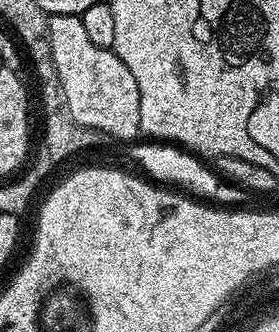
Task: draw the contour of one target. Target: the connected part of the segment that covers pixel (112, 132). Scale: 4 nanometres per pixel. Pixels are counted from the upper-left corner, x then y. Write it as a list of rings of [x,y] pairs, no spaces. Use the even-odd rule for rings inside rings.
[[[49,16],[49,49],[55,62],[55,70],[59,74],[61,94],[65,97],[65,109],[69,111],[69,119],[74,124],[82,124],[84,128],[101,131],[106,138],[117,142],[133,142],[141,136],[139,126],[139,86],[132,76],[131,70],[123,66],[121,59],[113,53],[112,48],[95,46],[87,35],[80,16]]]

